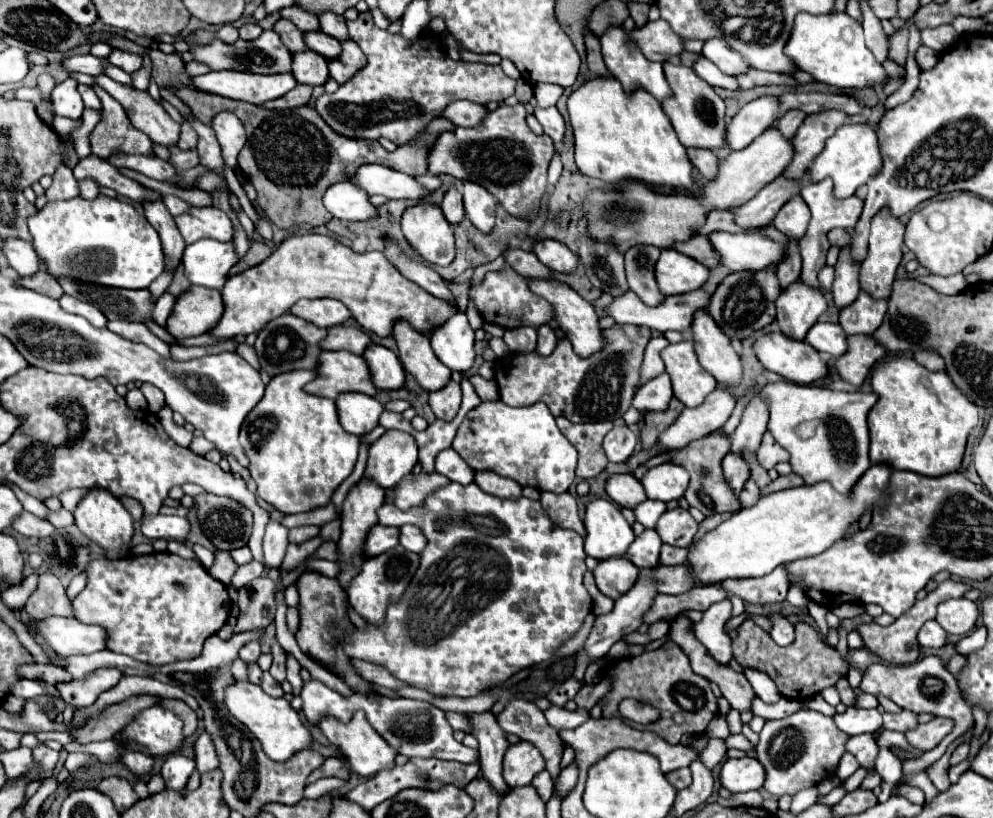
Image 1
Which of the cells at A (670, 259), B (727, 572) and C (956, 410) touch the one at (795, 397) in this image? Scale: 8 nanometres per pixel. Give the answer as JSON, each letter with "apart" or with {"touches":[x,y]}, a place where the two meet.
{"A":"apart","B":{"touches":[836,489]},"C":{"touches":[867,426]}}

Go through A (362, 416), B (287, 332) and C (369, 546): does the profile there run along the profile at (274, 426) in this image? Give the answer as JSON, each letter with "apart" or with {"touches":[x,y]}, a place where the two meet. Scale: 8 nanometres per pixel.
{"A":{"touches":[341,424]},"B":{"touches":[291,370]},"C":"apart"}

